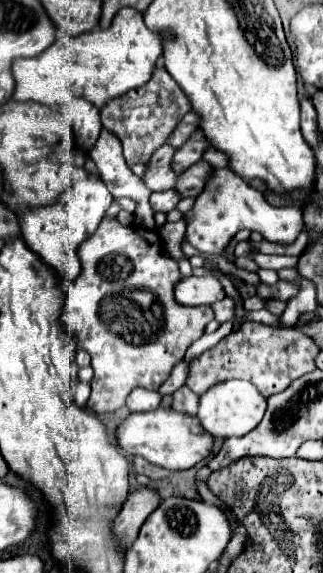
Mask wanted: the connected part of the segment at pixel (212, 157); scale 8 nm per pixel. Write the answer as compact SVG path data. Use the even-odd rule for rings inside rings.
M215 149L205 151L203 161L207 161L211 167L227 167L227 159L223 159L223 155L219 155L219 151L215 151Z

